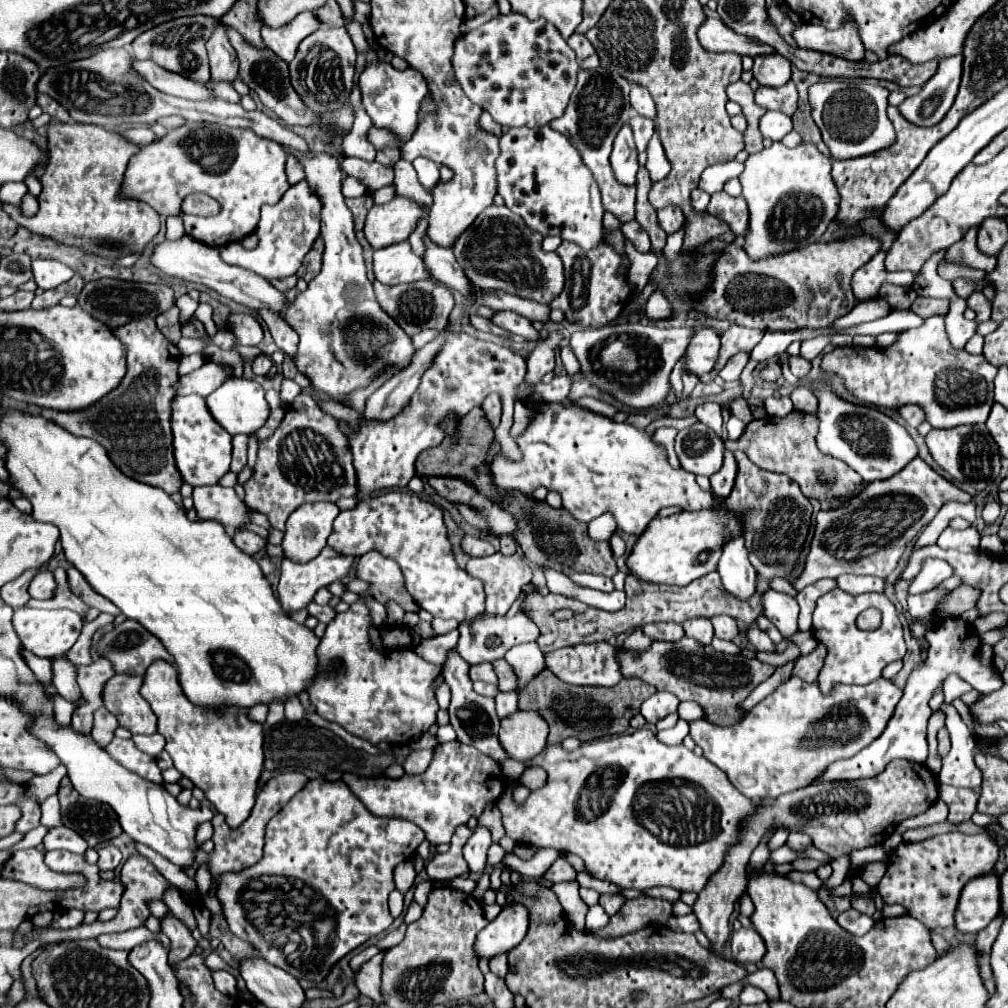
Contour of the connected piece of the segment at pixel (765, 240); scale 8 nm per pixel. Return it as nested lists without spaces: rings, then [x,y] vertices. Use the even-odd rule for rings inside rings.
[[[774,142],[770,148],[750,154],[746,170],[740,174],[740,182],[742,196],[750,206],[748,232],[744,234],[742,248],[752,260],[818,242],[838,214],[840,194],[830,176],[830,160],[810,142],[802,142],[796,148]]]

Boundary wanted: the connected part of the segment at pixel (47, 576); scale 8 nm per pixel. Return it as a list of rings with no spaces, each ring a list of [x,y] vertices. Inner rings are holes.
[[[48,570],[38,572],[38,574],[32,578],[30,588],[28,588],[30,596],[32,596],[32,598],[40,598],[40,600],[50,598],[50,596],[54,594],[54,590],[56,590],[56,582],[54,582],[54,578],[52,578],[52,572],[48,572]]]

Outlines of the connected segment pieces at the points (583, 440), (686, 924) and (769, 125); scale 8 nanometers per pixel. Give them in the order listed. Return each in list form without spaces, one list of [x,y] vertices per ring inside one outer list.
[[[542,402],[530,426],[516,438],[522,460],[514,462],[498,454],[490,464],[496,498],[510,498],[516,492],[530,494],[538,486],[558,492],[564,508],[580,522],[612,514],[618,528],[640,536],[666,506],[680,504],[684,510],[716,506],[710,492],[700,490],[696,476],[684,468],[672,468],[666,452],[652,440],[652,434],[632,424],[614,422],[588,408],[568,402]]]
[[[672,914],[672,918],[668,918],[666,926],[676,930],[676,932],[696,932],[696,930],[700,930],[700,924],[698,924],[694,914],[686,914],[686,916],[674,916]]]
[[[768,110],[768,112],[760,118],[760,132],[762,132],[764,138],[782,140],[790,130],[792,130],[792,120],[790,120],[786,114]]]

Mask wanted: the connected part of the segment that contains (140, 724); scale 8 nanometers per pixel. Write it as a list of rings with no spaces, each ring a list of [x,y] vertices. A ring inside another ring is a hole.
[[[116,674],[104,688],[104,706],[116,716],[118,724],[128,728],[132,734],[154,734],[156,716],[148,702],[140,694],[144,678]]]

